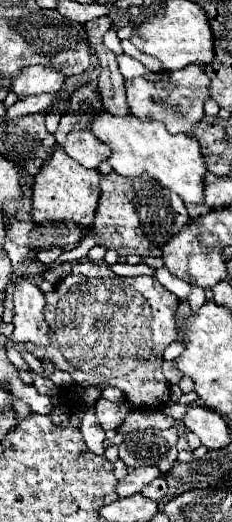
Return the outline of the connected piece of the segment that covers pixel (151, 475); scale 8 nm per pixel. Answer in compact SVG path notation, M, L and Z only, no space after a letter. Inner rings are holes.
M138 467L138 469L132 469L126 477L118 479L118 485L116 485L116 493L118 497L130 497L134 493L138 493L144 485L148 485L150 481L154 481L156 477L160 477L160 471L158 467Z

